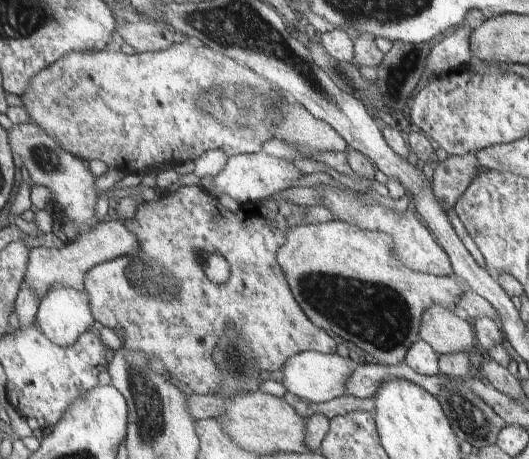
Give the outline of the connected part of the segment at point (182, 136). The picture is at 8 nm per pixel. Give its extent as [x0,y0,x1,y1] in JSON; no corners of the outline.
[21,39,287,172]

